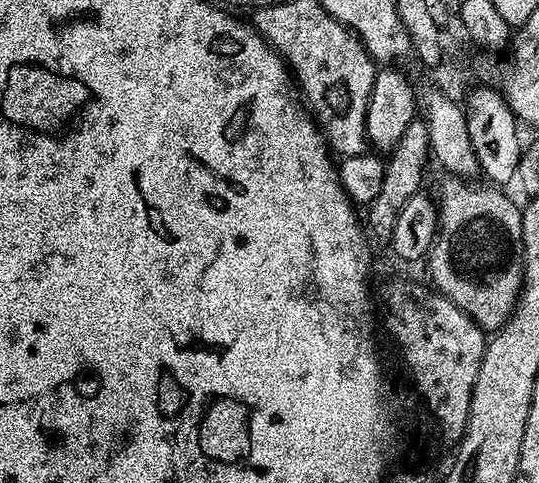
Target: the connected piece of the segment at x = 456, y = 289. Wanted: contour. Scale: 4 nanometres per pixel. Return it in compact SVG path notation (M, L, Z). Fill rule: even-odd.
M447 176L445 178L443 187L440 188L439 194L437 193L439 232L434 246L431 247L425 259L425 265L427 265L428 272L431 273L432 280L435 281L433 286L438 293L448 298L457 308L461 308L461 312L468 314L483 331L496 332L502 329L514 314L515 306L519 303L519 296L523 292L523 212L520 203L517 204L513 199L506 198L502 194L504 192L502 189L492 188L487 184L484 184L485 186L471 186L475 184L458 176Z

